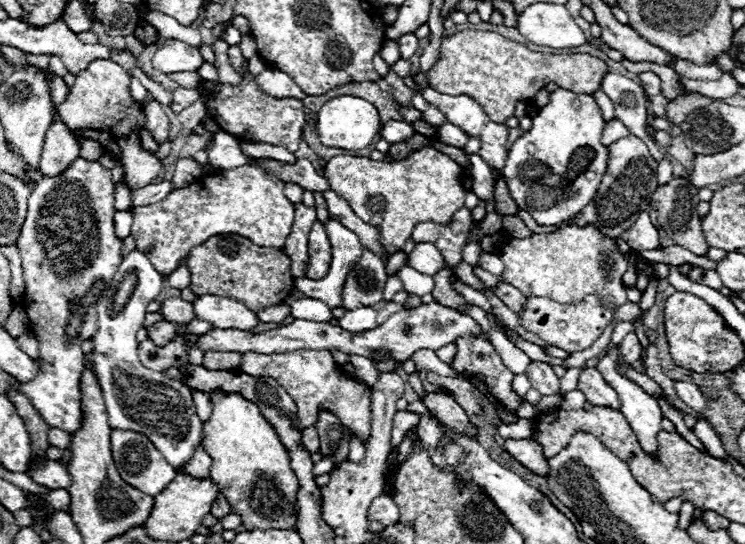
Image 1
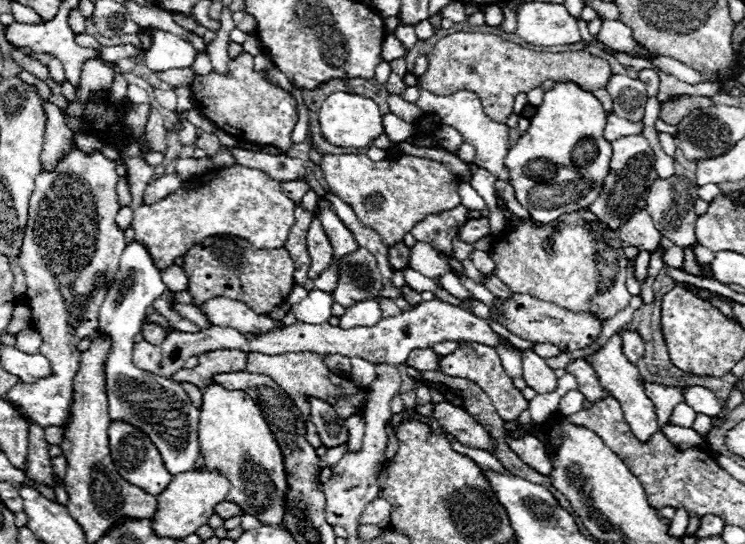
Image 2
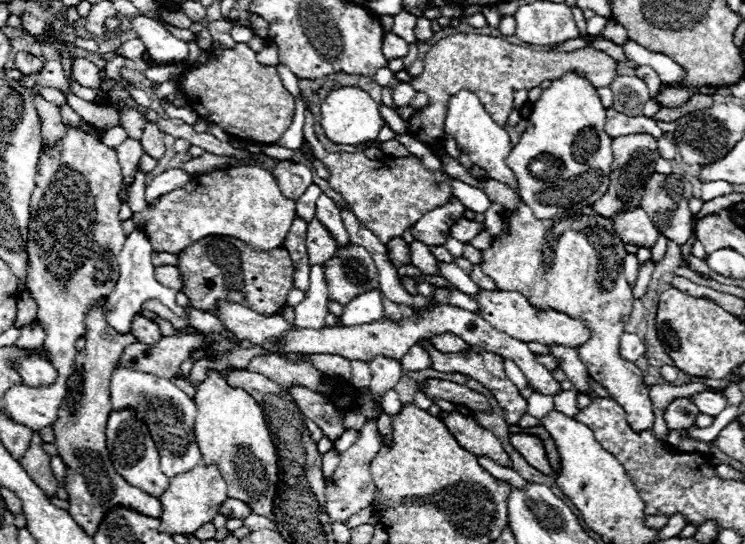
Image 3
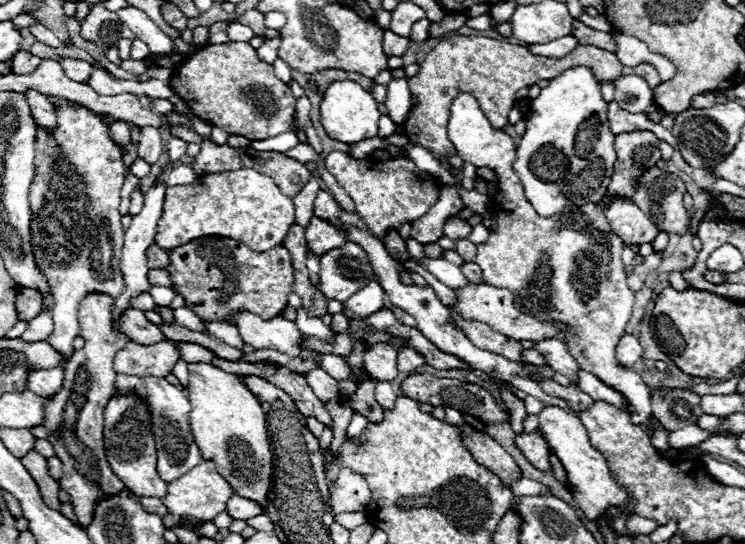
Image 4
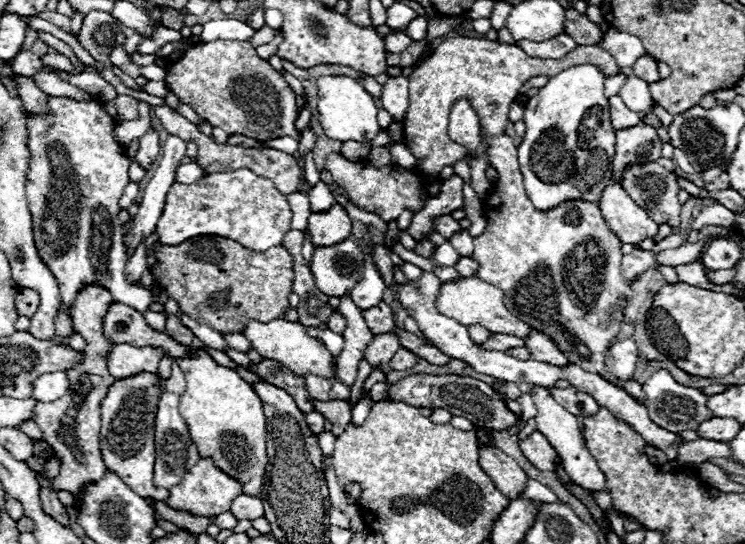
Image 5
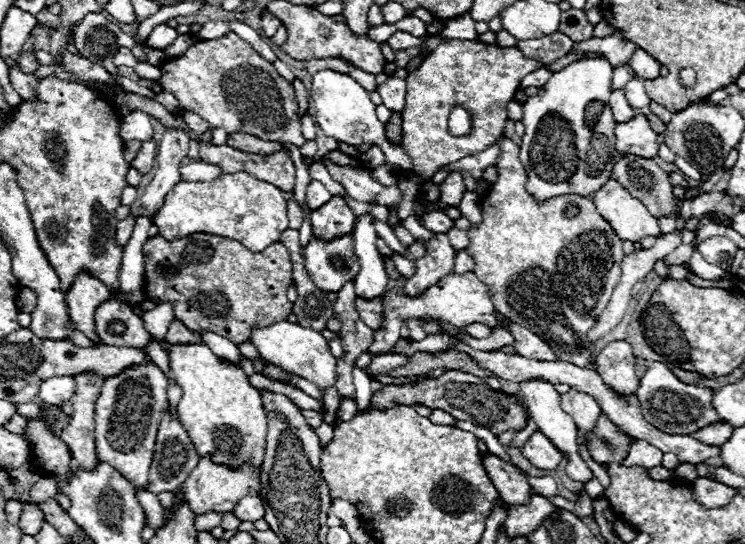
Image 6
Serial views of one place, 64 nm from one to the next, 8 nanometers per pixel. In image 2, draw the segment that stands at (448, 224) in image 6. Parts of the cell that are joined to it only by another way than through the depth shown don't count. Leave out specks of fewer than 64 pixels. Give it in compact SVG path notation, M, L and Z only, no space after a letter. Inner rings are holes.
M478 218L478 220L468 220L468 224L464 224L464 228L460 228L458 232L458 240L474 244L476 240L480 240L482 236L490 234L490 226L488 226L488 218Z

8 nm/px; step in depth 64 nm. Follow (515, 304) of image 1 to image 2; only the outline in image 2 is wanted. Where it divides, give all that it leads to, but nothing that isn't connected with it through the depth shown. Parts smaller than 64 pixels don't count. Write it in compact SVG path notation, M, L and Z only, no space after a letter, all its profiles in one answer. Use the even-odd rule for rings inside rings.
M488 276L486 280L484 280L484 288L488 288L494 296L504 296L504 298L508 298L512 292L508 290L508 286L504 286L504 284L500 284L500 280L496 280L496 276Z

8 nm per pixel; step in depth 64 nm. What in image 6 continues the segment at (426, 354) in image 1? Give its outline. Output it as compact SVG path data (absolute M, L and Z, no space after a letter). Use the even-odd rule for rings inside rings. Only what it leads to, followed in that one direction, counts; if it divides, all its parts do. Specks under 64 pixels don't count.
M386 354L386 356L376 356L366 368L364 372L372 378L372 376L378 376L378 374L388 374L390 370L398 368L398 366L404 366L406 364L406 356L400 356L400 354Z

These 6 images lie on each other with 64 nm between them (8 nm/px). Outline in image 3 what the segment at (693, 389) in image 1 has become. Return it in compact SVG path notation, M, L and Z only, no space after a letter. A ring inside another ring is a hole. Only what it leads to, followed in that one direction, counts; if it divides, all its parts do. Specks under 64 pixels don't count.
M700 392L700 394L692 396L692 400L700 408L700 412L708 414L708 416L718 416L728 406L726 396L724 394L714 394L714 392Z

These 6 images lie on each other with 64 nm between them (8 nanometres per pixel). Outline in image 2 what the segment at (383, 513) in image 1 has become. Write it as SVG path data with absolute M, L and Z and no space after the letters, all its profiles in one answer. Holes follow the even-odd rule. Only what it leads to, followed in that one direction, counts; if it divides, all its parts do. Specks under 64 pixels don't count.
M375 498L364 510L364 520L370 520L370 522L360 522L360 524L374 524L374 526L380 526L380 528L386 528L390 524L390 510L392 506L383 498Z

